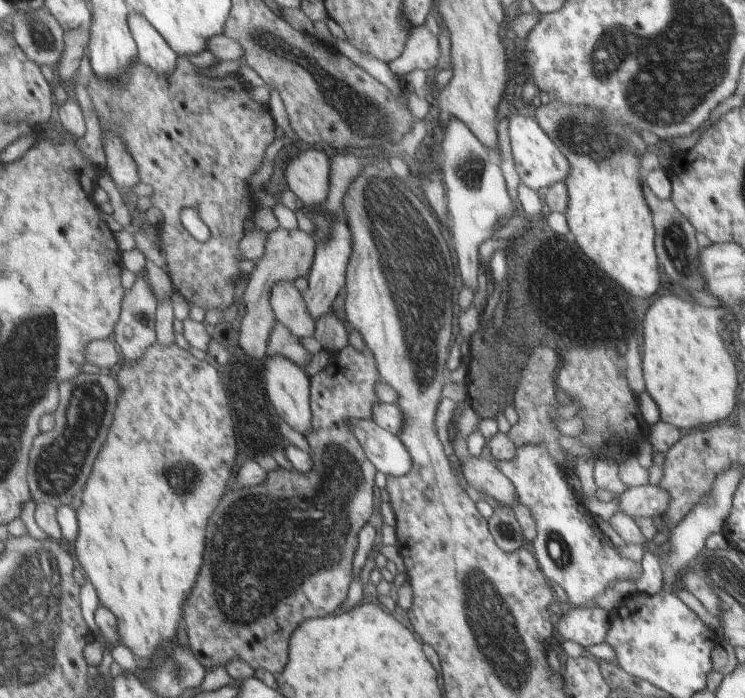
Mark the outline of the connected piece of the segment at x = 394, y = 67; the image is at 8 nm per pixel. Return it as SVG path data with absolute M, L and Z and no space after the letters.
M425 26L409 27L407 40L398 56L393 62L389 62L388 67L397 77L412 70L424 70L430 73L439 58L439 42L431 30Z

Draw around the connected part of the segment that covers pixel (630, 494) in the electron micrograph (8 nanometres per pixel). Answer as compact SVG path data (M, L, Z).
M657 485L627 486L619 495L617 512L635 517L653 518L662 516L668 509L669 494Z

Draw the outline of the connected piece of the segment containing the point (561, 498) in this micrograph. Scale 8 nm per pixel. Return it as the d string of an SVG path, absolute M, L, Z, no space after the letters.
M545 444L515 446L515 456L511 460L495 460L493 464L515 490L515 503L531 512L536 528L533 554L536 554L545 578L565 592L567 602L579 607L594 607L595 596L602 594L615 580L639 577L639 562L623 558L615 545L603 540L587 509L581 506L573 492L569 492L566 480L559 476Z

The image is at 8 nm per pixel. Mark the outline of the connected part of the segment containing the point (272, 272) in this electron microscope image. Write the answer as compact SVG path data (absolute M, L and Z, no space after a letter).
M276 227L269 234L266 234L263 254L254 264L254 269L250 272L248 281L244 286L242 296L242 306L244 313L238 328L238 346L241 351L249 356L249 359L262 362L265 357L269 332L276 322L269 306L269 290L271 284L275 282L291 282L295 278L306 277L310 271L315 247L311 240L311 235L300 229L283 230Z

